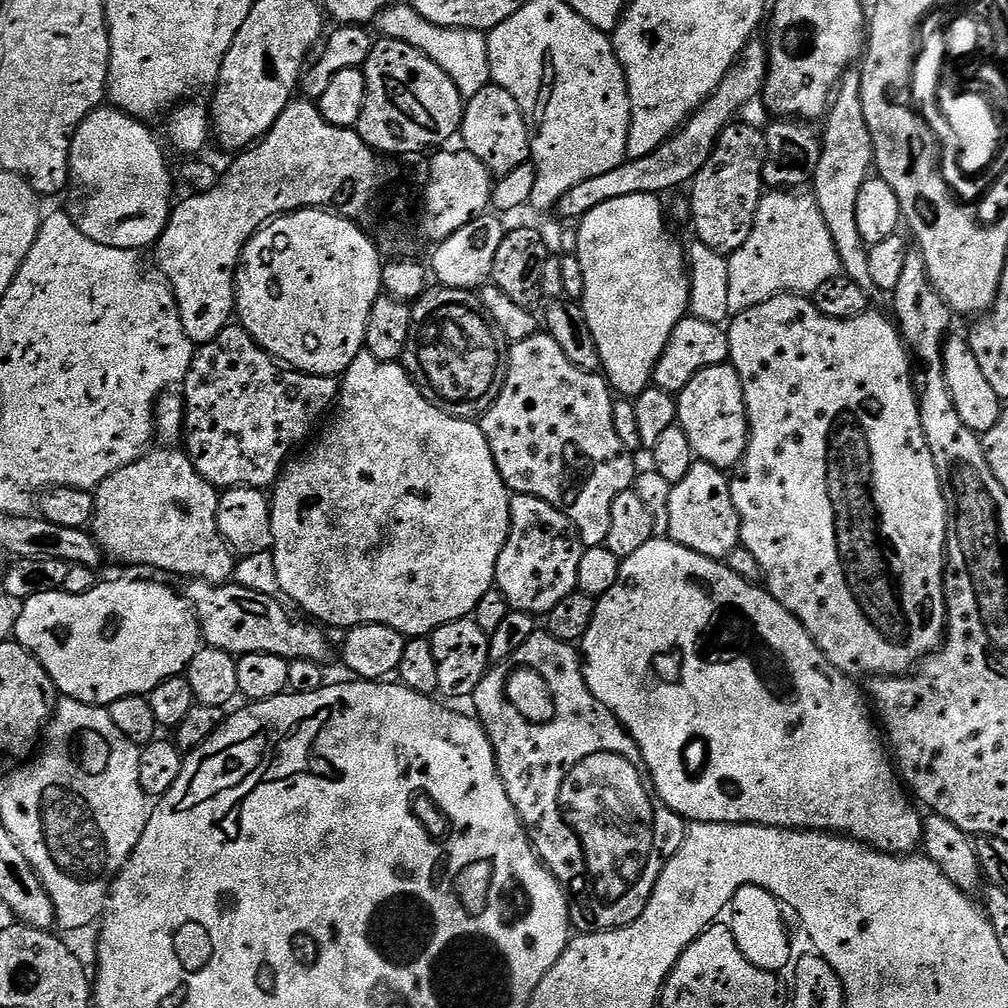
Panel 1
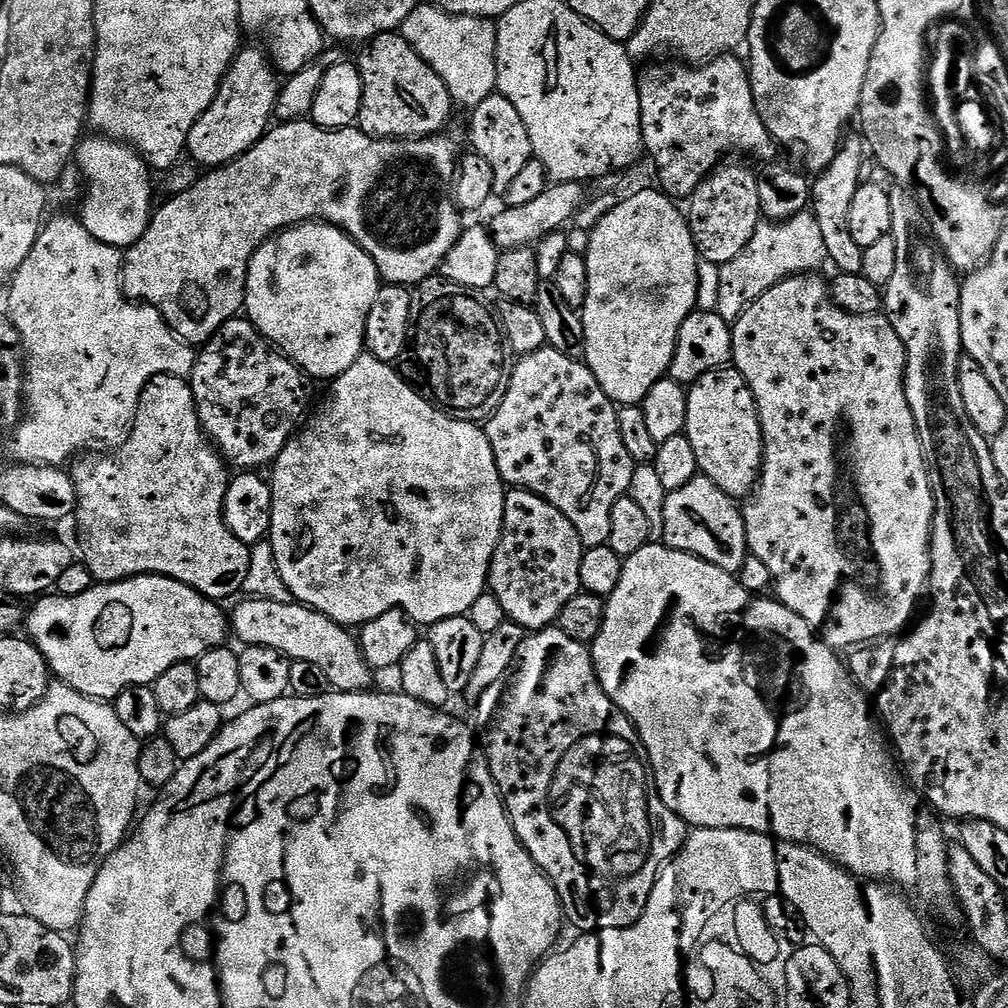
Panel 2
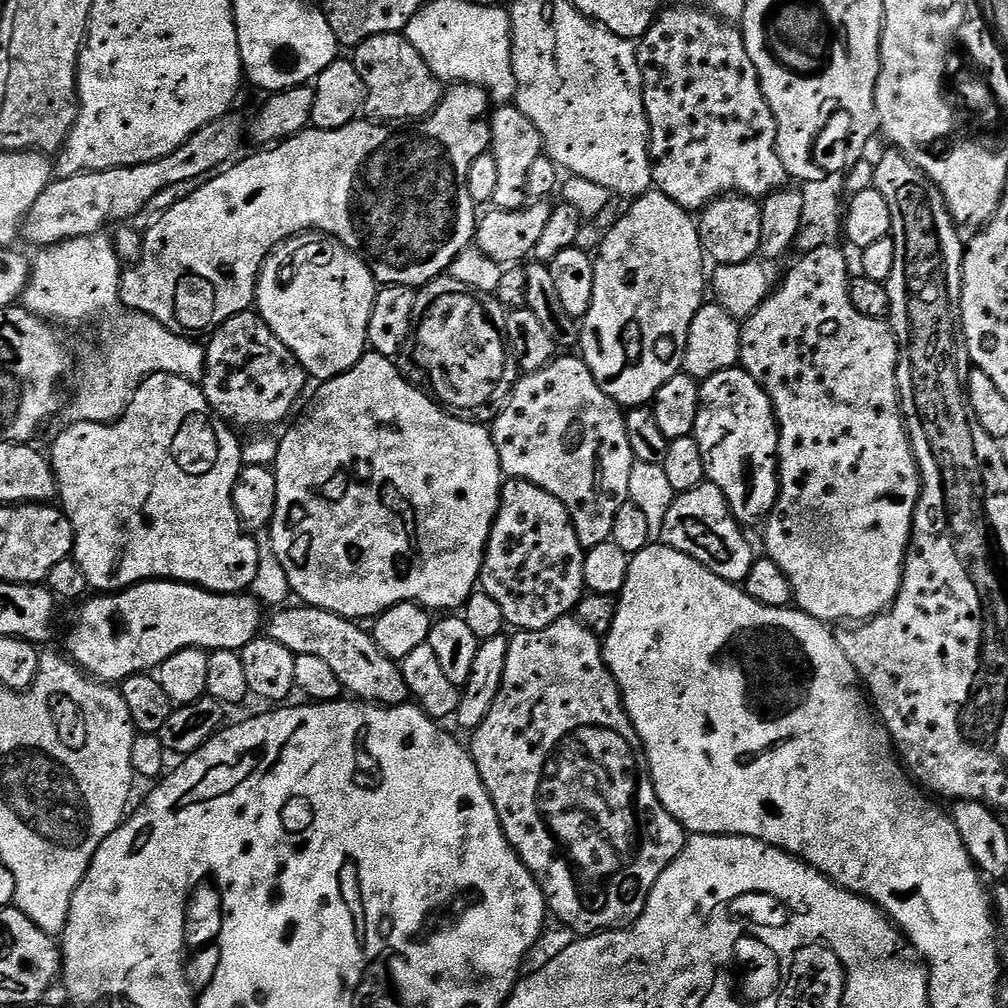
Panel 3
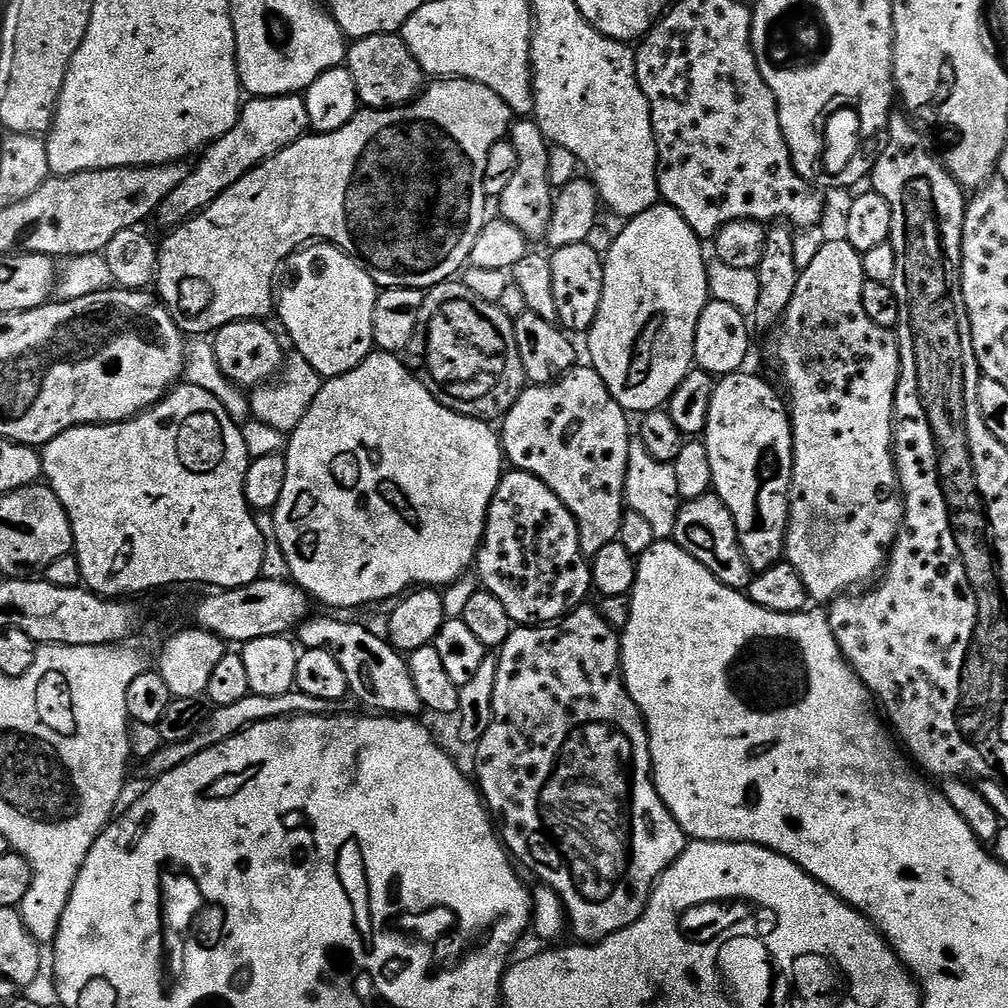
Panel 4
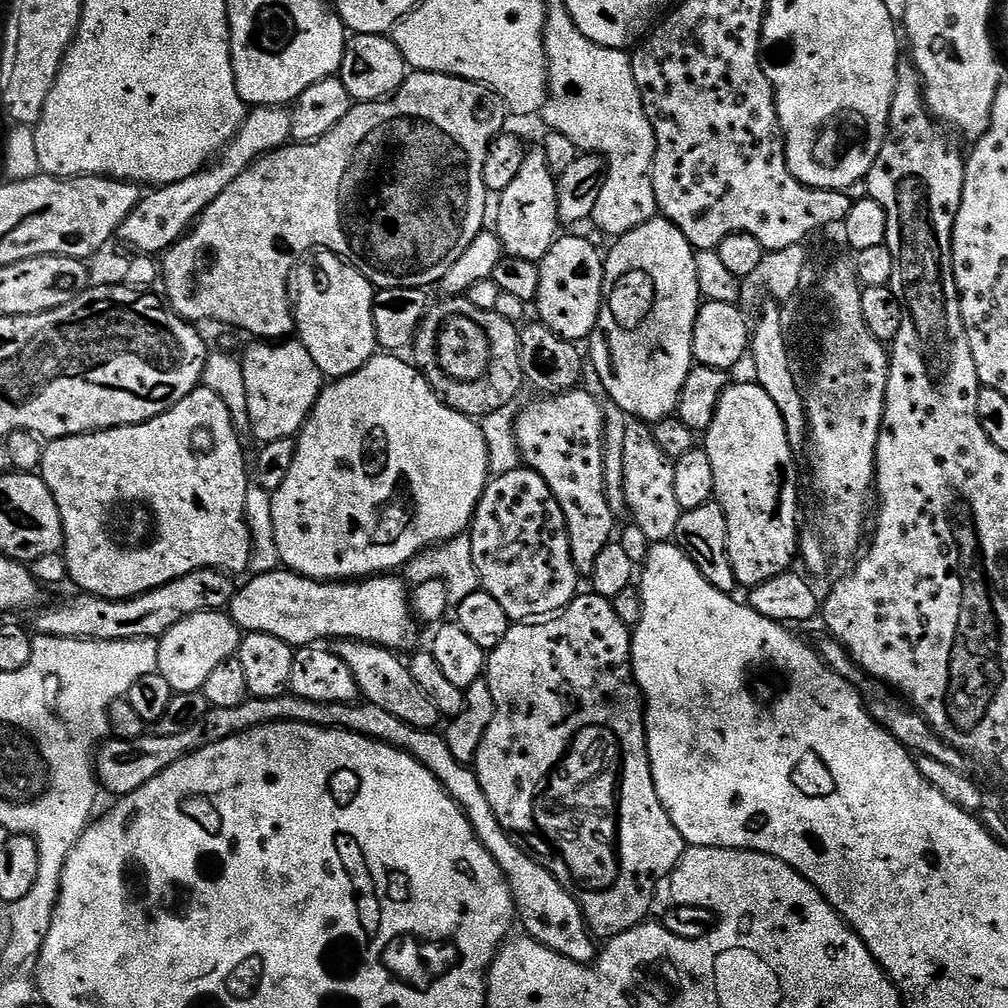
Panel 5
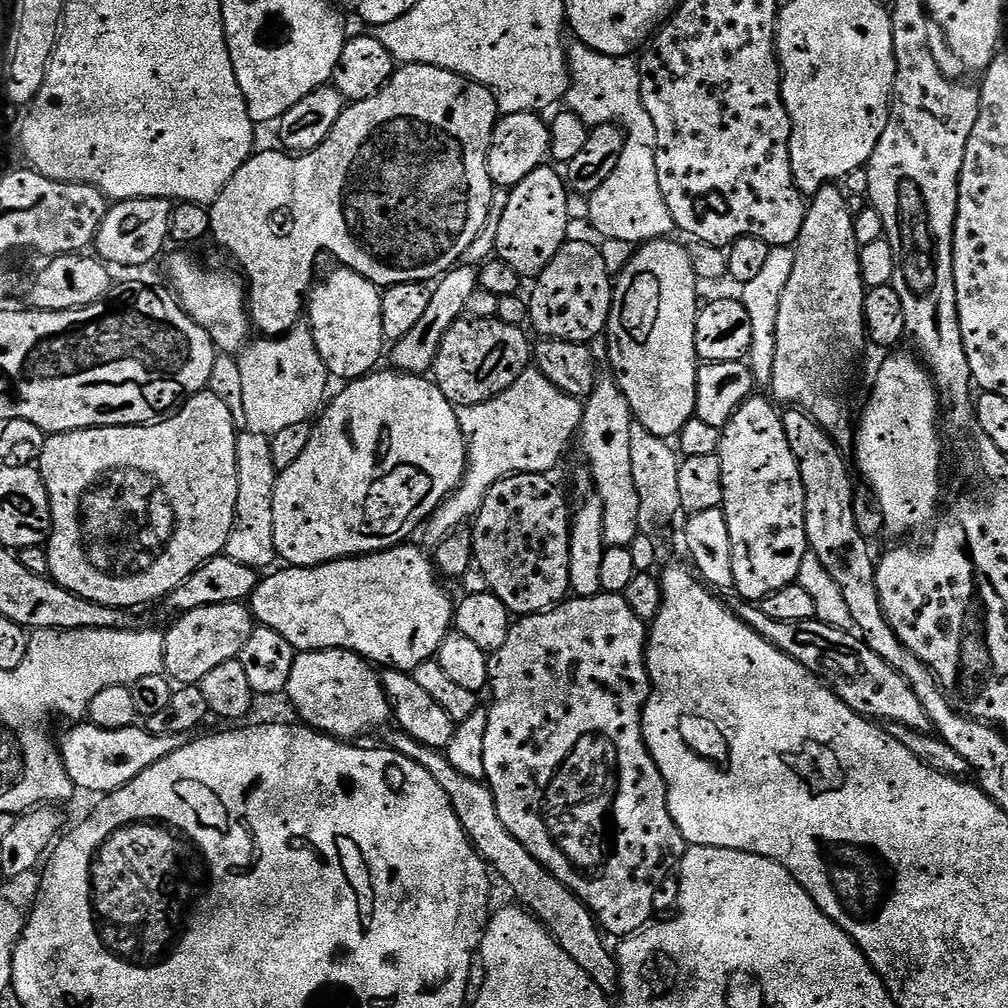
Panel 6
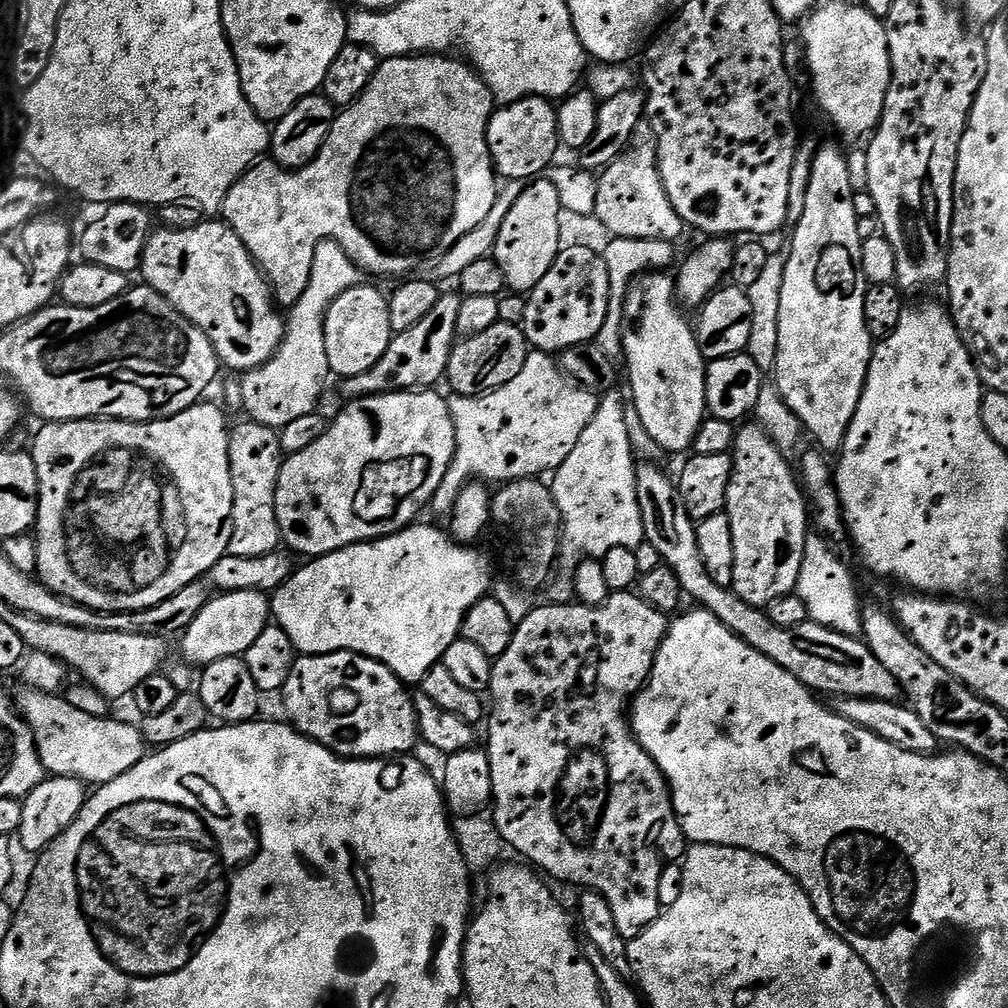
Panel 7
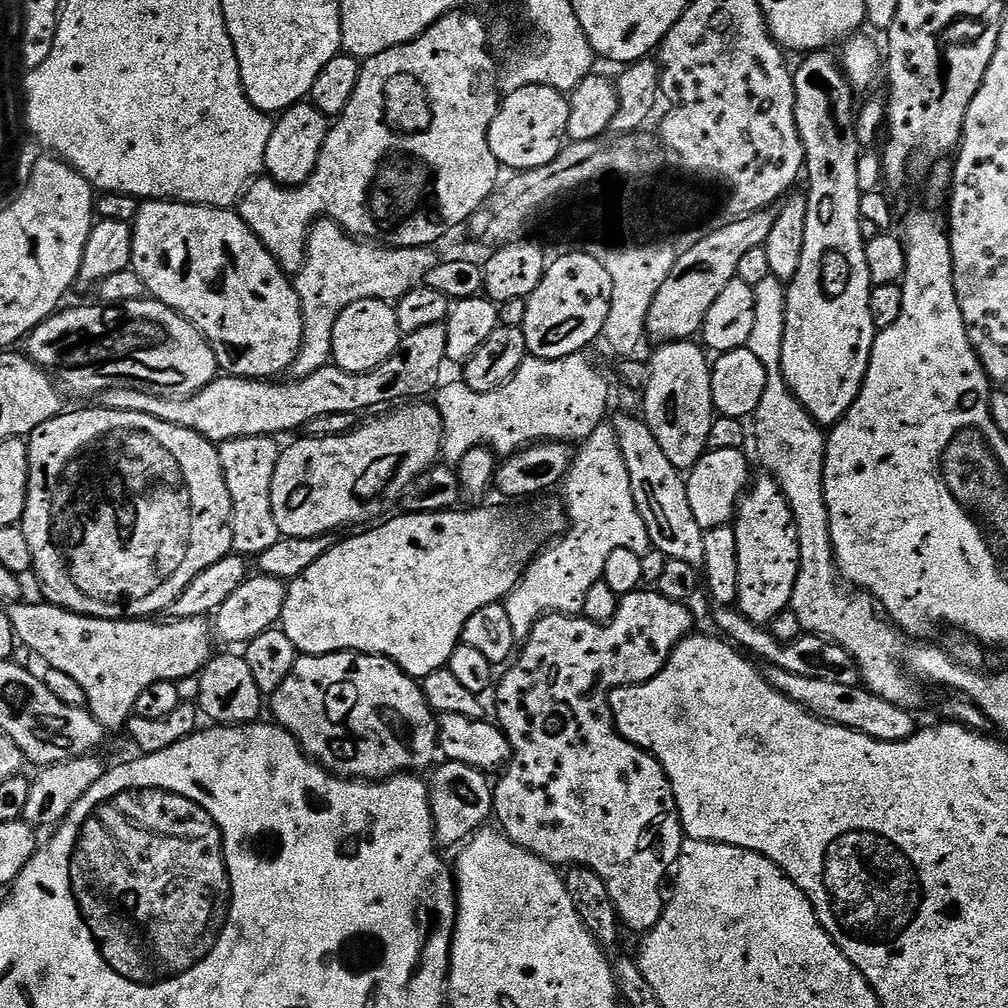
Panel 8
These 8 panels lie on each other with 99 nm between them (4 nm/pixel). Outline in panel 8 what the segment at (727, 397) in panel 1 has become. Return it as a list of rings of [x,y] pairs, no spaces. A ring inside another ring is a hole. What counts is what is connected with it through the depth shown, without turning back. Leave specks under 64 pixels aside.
[[[771,475],[761,477],[744,493],[734,517],[738,542],[738,594],[735,607],[750,622],[768,626],[774,618],[778,618],[778,614],[789,611],[794,582],[800,569],[800,551],[798,530],[786,494]]]

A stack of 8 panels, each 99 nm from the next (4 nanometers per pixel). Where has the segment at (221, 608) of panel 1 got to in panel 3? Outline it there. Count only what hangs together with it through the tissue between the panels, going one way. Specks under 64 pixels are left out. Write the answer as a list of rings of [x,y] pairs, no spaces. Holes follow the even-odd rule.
[[[284,606],[267,617],[266,636],[274,642],[282,642],[286,650],[298,656],[311,654],[322,658],[330,670],[338,674],[338,682],[345,693],[351,694],[357,701],[374,704],[403,704],[409,699],[408,687],[400,673],[400,665],[391,660],[382,650],[378,650],[371,631],[364,632],[355,620],[348,620],[333,612],[307,606]]]

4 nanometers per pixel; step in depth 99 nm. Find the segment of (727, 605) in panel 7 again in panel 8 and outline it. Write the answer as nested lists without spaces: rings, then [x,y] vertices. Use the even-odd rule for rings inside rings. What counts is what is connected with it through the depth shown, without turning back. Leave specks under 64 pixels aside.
[[[620,414],[617,417],[614,420],[616,437],[622,456],[626,458],[630,490],[634,490],[638,514],[642,514],[642,522],[646,522],[649,545],[655,551],[666,554],[669,560],[703,565],[705,529],[694,522],[690,498],[686,498],[688,485],[681,469],[676,468],[670,458],[666,458],[662,446],[658,446],[658,438],[654,438],[650,426],[639,415]],[[720,606],[715,610],[716,624],[720,627],[719,635],[745,653],[751,654],[757,661],[765,660],[765,665],[781,668],[790,674],[802,674],[806,678],[826,678],[830,682],[842,682],[845,686],[861,683],[860,668],[856,665],[855,658],[835,640],[804,634],[794,644],[780,644],[767,627],[750,622],[735,607]]]

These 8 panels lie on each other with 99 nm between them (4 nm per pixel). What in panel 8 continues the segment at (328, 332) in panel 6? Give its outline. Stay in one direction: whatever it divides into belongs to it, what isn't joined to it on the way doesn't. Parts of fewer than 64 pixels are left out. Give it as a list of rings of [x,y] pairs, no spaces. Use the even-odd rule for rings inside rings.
[[[386,300],[354,302],[338,314],[332,335],[332,360],[344,372],[369,372],[386,362],[400,349],[402,333],[396,309]]]

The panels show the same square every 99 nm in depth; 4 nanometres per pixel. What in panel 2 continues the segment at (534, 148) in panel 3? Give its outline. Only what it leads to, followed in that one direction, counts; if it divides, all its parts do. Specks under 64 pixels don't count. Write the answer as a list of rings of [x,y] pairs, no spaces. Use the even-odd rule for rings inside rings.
[[[499,94],[490,95],[478,102],[478,106],[471,109],[470,116],[472,121],[468,124],[468,136],[472,139],[471,151],[490,162],[490,170],[494,170],[492,191],[502,194],[510,182],[514,182],[514,177],[525,168],[526,162],[534,158],[530,134],[526,134],[526,126],[513,103]]]

